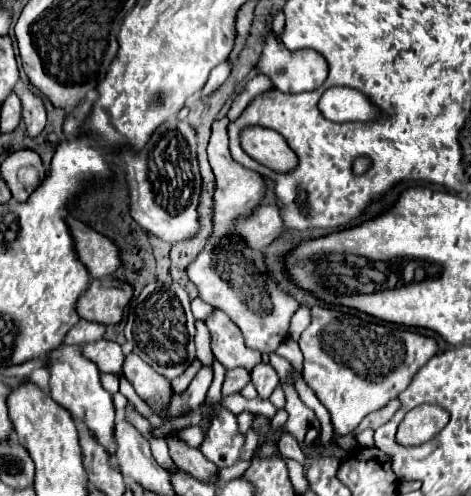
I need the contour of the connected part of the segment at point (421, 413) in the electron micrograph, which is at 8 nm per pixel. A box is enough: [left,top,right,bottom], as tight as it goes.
[398,404,450,446]

